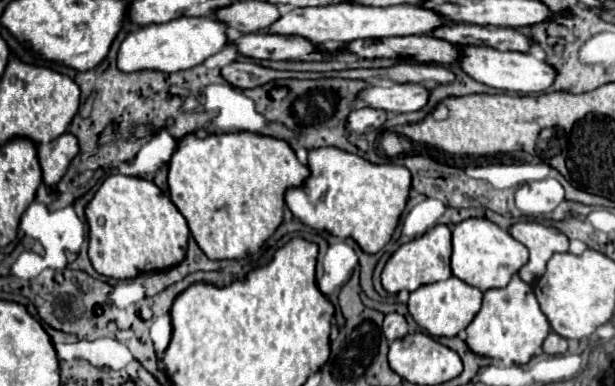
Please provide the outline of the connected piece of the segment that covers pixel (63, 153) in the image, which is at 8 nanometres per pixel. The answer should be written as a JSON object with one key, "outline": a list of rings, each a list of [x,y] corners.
{"outline":[[[66,132],[50,144],[38,144],[36,148],[42,166],[42,182],[46,186],[56,186],[66,174],[70,160],[78,154],[78,140]]]}

